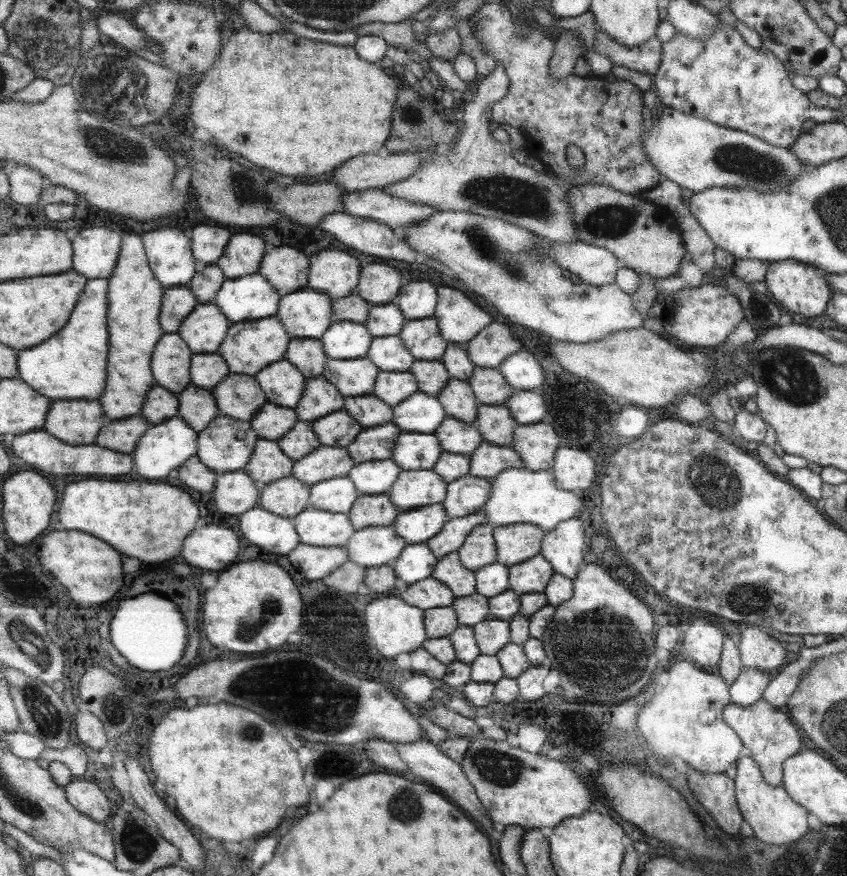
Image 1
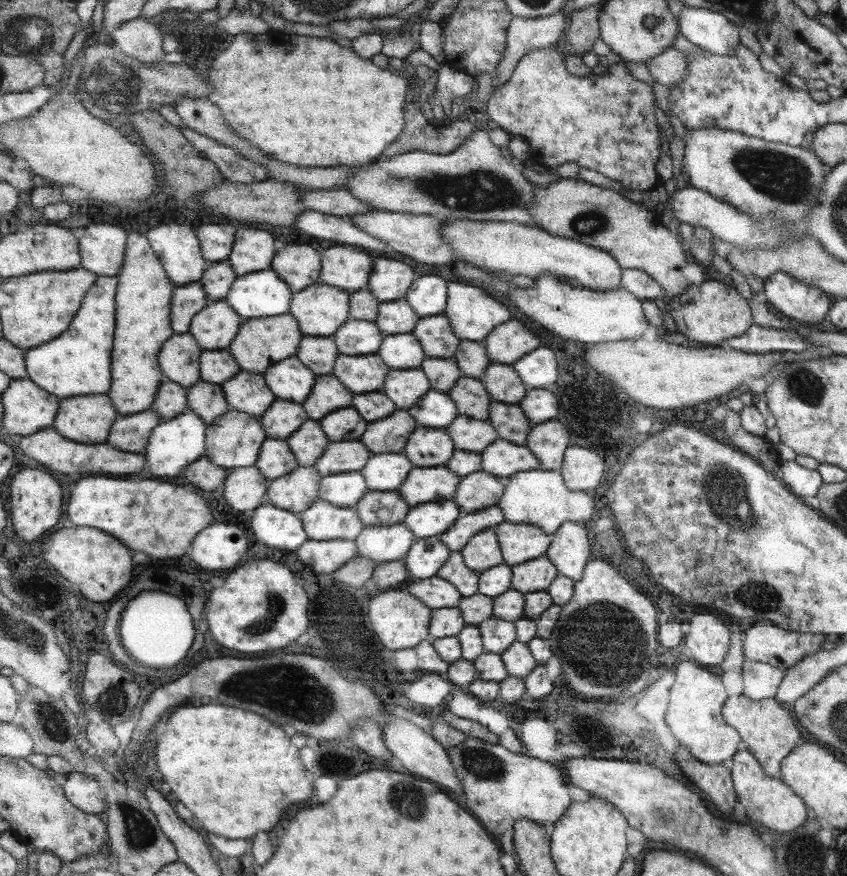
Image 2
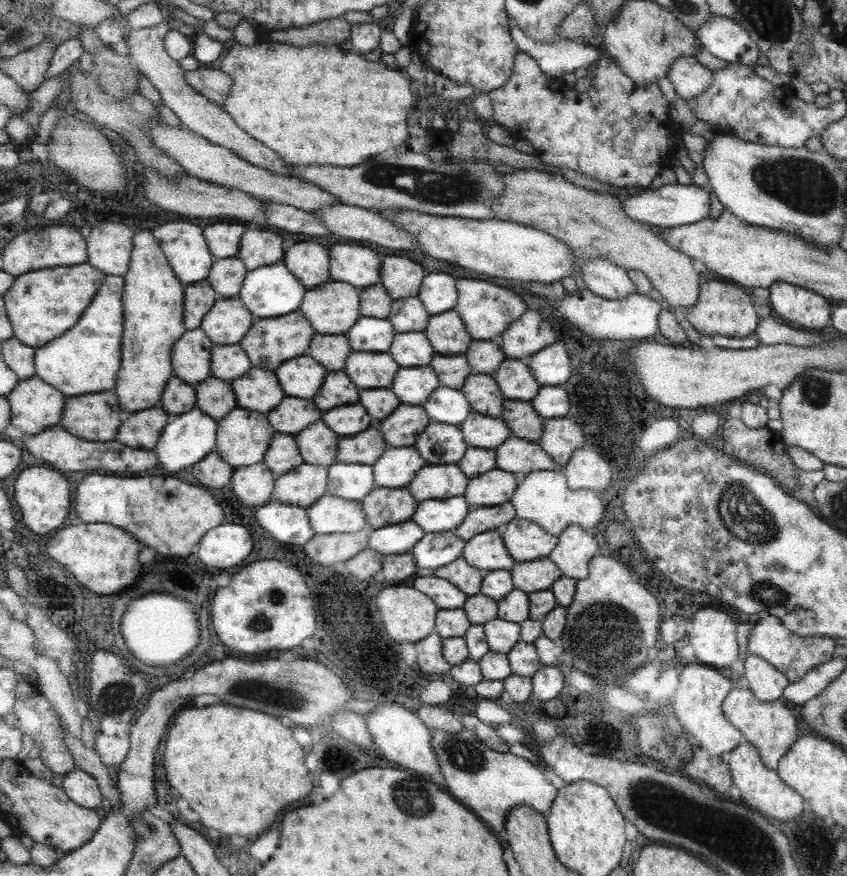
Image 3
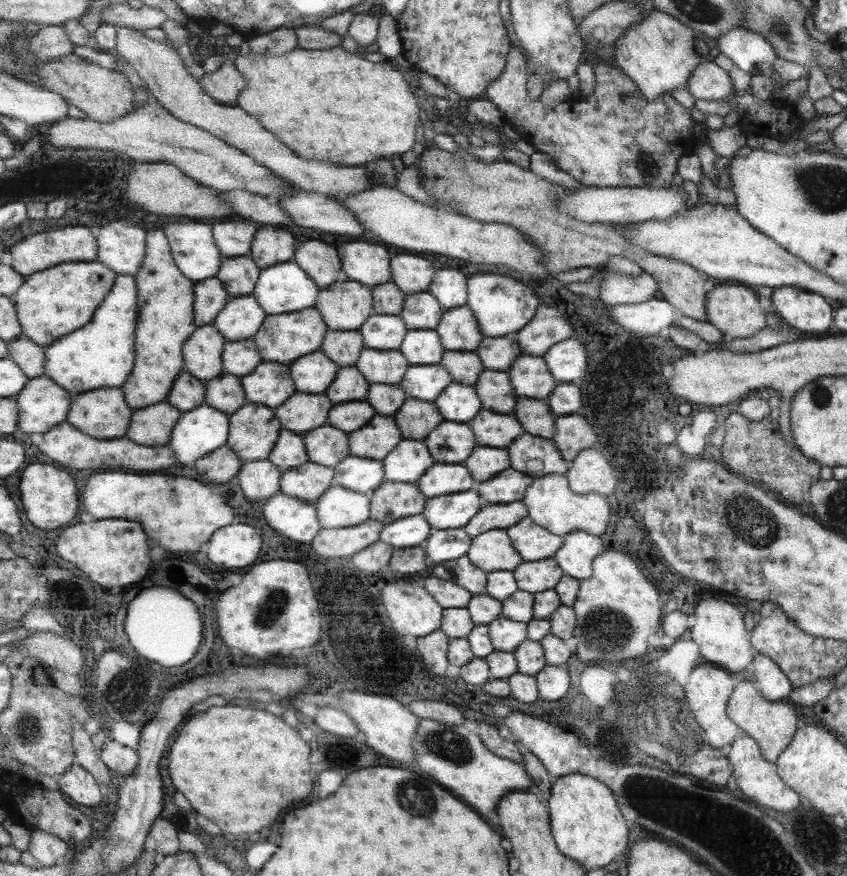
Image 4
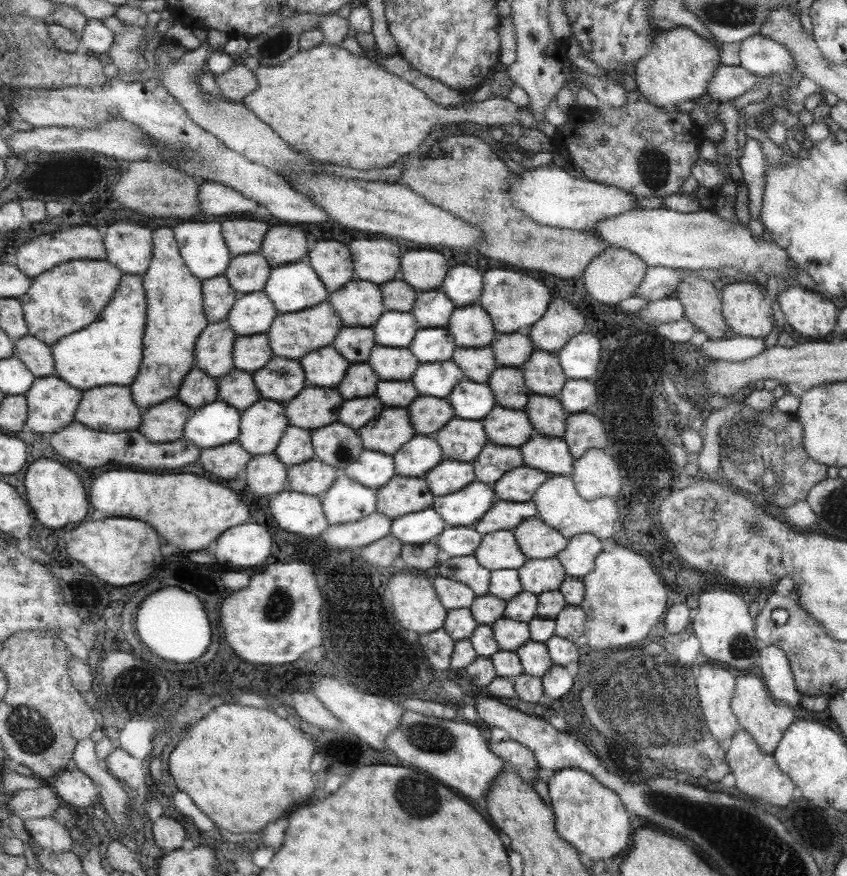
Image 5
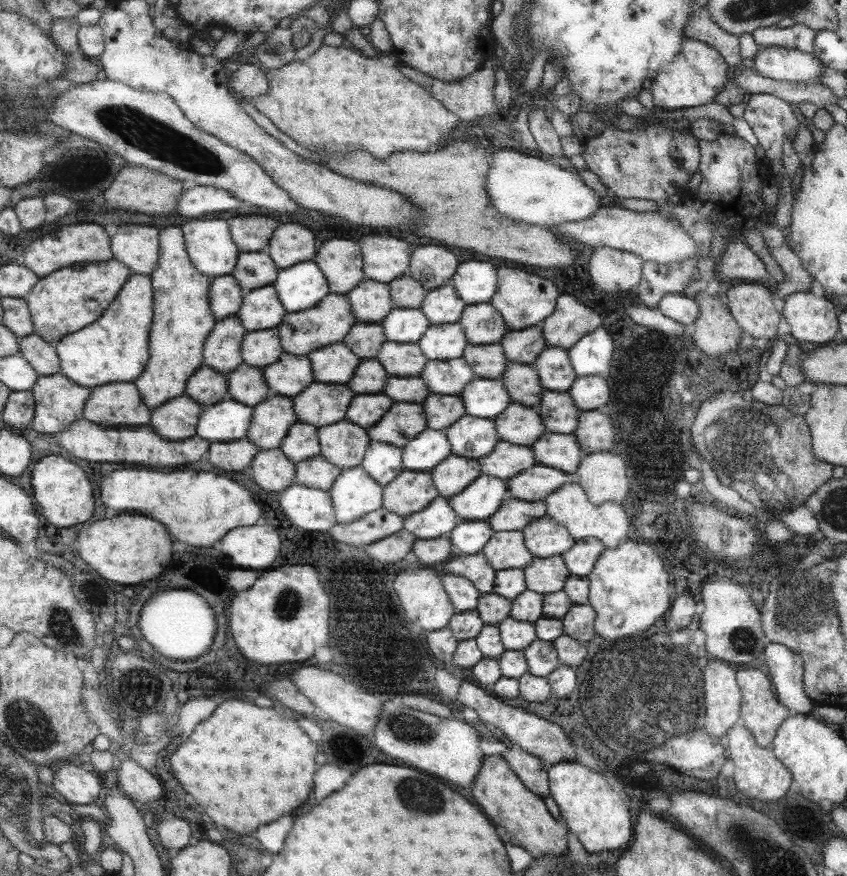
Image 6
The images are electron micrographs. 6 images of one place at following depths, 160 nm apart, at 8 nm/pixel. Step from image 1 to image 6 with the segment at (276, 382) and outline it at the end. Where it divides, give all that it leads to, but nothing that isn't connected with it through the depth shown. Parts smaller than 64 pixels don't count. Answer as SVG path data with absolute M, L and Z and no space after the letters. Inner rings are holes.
M345 341L316 350L308 357L312 359L317 382L342 385L353 380L363 361Z

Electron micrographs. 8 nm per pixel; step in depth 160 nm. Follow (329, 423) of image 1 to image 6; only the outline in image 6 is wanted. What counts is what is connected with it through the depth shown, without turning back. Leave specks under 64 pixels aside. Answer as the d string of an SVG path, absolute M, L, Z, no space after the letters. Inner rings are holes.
M382 392L356 395L348 410L347 420L368 429L380 421L380 418L391 408L392 403L393 400Z

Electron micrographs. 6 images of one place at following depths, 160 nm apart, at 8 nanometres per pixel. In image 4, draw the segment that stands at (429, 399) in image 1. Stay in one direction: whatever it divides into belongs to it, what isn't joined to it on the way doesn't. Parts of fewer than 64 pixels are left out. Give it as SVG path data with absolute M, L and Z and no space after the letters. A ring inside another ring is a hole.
M452 383L434 401L445 421L468 423L483 408L474 386Z

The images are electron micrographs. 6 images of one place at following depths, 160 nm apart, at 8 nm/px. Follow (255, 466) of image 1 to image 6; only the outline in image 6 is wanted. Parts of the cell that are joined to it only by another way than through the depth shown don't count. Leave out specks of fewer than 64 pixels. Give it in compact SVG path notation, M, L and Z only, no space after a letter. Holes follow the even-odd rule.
M299 420L290 429L281 449L294 463L319 456L322 454L319 433L320 428L318 426Z

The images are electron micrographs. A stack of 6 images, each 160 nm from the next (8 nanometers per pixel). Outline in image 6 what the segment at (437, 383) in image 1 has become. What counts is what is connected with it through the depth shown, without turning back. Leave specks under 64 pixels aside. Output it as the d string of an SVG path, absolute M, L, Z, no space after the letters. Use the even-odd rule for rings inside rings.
M499 343L465 345L463 357L479 378L499 379L508 361Z

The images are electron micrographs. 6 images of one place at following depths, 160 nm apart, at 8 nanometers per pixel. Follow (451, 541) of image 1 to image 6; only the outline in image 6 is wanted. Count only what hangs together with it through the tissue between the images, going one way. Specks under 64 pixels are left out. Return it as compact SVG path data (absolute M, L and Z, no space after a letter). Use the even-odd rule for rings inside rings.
M506 497L504 503L487 519L494 532L516 530L521 531L532 520L545 517L543 501L525 502Z

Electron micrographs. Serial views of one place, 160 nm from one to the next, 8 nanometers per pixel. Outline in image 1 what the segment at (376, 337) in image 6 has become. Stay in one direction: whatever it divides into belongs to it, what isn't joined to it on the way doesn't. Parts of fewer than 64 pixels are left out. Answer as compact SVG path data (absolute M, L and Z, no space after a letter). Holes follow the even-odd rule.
M292 339L286 358L312 379L324 374L330 356L321 339Z

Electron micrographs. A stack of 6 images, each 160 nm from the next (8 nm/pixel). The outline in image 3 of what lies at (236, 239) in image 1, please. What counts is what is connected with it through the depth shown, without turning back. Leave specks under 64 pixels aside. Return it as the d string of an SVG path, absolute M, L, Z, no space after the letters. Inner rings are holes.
M262 226L259 229L245 231L238 257L243 260L248 270L252 271L262 266L281 263L285 255L283 238Z

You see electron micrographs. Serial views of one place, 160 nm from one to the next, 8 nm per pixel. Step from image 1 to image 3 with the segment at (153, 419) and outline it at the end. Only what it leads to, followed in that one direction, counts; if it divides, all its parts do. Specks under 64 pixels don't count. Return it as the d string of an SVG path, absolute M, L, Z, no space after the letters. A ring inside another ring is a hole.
M174 375L167 385L164 397L161 399L162 406L170 414L185 414L198 407L198 392L184 378Z

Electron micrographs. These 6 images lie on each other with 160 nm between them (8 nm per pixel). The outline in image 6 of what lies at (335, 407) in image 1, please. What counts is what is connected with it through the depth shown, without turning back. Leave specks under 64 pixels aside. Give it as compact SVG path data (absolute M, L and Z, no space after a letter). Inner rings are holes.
M366 359L359 365L356 376L348 385L357 395L377 394L384 389L388 377L389 374L377 359Z

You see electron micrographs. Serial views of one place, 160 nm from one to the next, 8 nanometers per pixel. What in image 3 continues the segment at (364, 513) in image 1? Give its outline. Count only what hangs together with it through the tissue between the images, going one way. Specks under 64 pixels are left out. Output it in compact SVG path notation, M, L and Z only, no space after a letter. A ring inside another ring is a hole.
M375 487L362 502L371 529L409 521L419 505L407 488Z

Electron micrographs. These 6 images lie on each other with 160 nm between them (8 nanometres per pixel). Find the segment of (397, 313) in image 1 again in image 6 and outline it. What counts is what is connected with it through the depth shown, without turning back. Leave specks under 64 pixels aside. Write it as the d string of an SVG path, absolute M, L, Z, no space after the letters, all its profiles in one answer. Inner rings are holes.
M451 283L428 291L419 309L433 325L457 323L464 302L459 298Z

